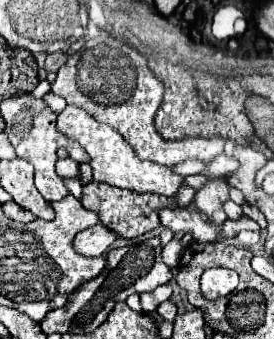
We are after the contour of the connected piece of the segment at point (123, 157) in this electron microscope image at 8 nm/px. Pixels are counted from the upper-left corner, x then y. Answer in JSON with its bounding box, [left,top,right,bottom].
[56,105,182,197]

